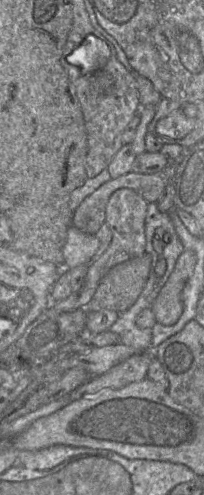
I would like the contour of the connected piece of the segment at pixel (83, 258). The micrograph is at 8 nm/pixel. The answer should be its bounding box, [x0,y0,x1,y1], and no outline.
[63,225,100,268]

